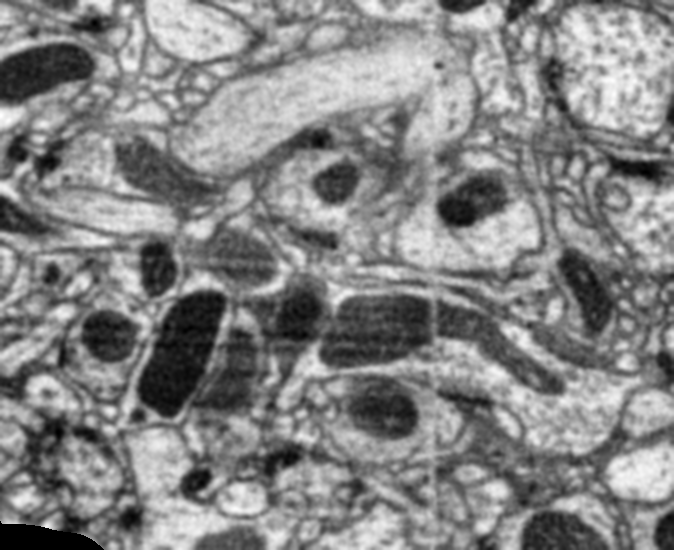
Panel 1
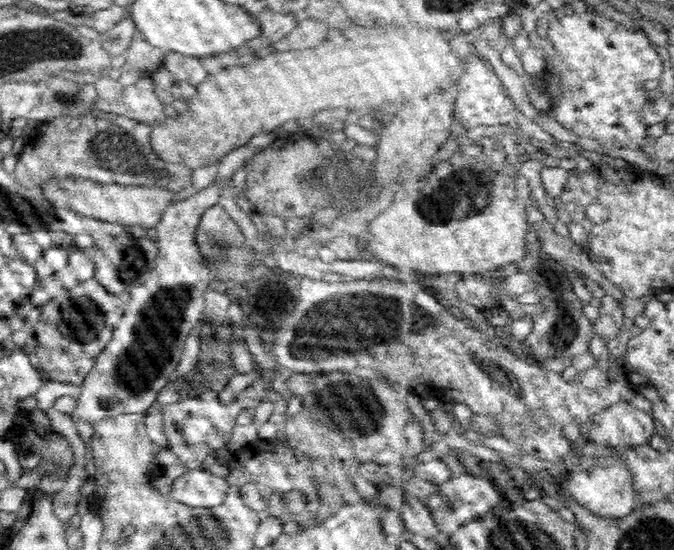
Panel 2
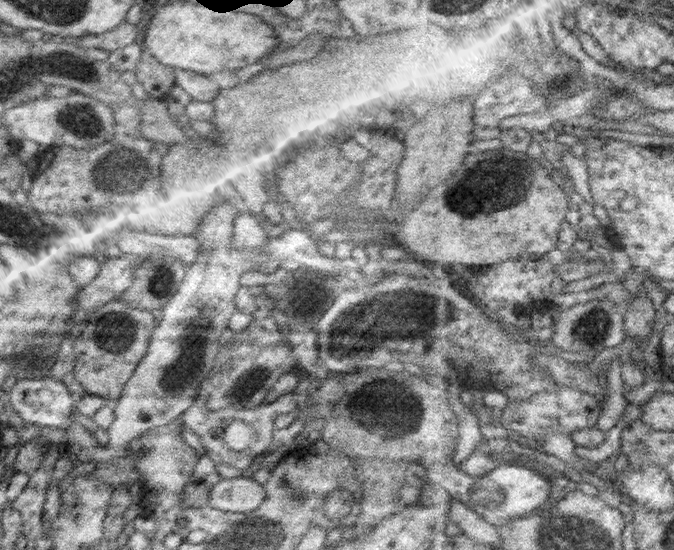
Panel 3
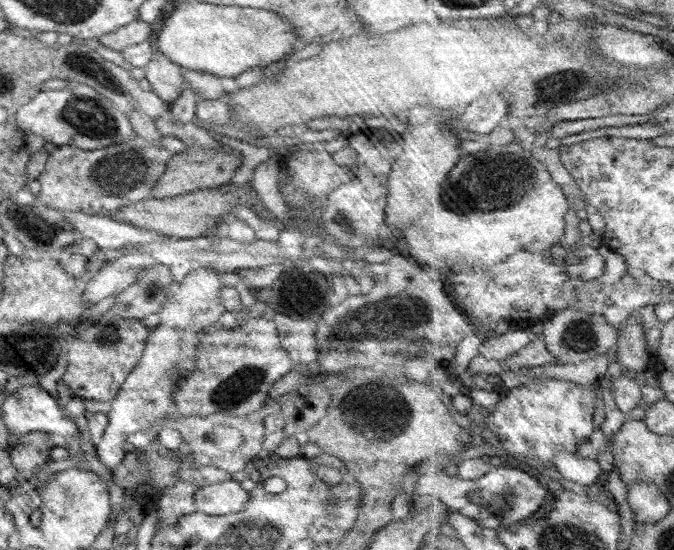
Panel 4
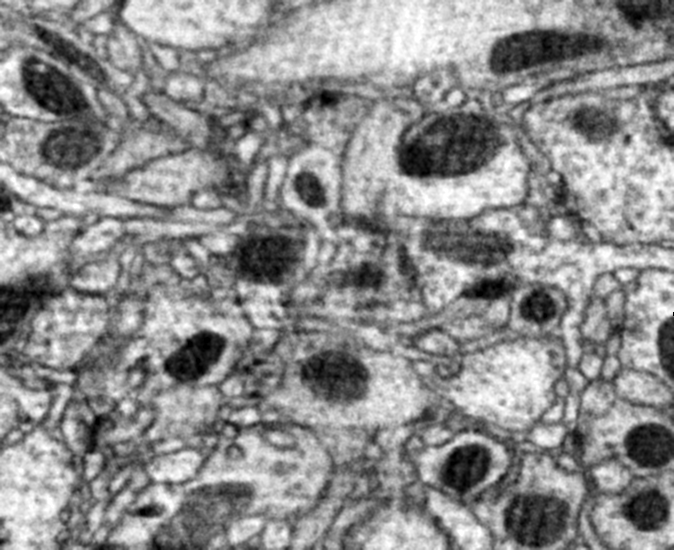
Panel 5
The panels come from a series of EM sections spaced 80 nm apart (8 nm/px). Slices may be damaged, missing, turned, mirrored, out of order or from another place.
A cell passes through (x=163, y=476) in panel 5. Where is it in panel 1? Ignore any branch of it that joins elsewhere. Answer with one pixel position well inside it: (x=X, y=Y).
(x=240, y=498)

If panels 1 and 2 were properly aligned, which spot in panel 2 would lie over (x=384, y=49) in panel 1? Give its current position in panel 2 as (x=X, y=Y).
(x=370, y=47)

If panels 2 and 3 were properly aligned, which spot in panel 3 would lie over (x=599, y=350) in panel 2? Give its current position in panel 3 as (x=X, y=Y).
(x=635, y=336)

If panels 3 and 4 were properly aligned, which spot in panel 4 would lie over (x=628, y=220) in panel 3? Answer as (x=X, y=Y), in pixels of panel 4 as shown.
(x=621, y=224)

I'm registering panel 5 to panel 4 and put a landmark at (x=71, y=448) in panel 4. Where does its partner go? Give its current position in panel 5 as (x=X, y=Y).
(x=32, y=418)

